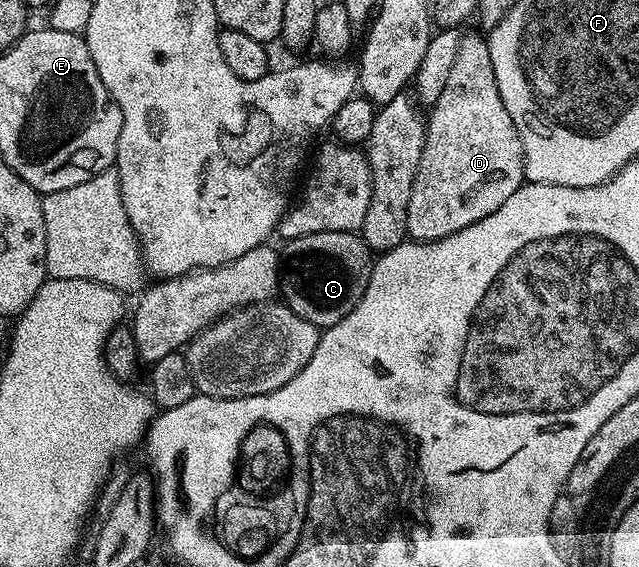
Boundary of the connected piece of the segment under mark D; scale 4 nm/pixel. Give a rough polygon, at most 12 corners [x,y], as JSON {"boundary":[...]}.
{"boundary":[[488,39],[430,107],[408,238],[437,242],[523,186]]}

